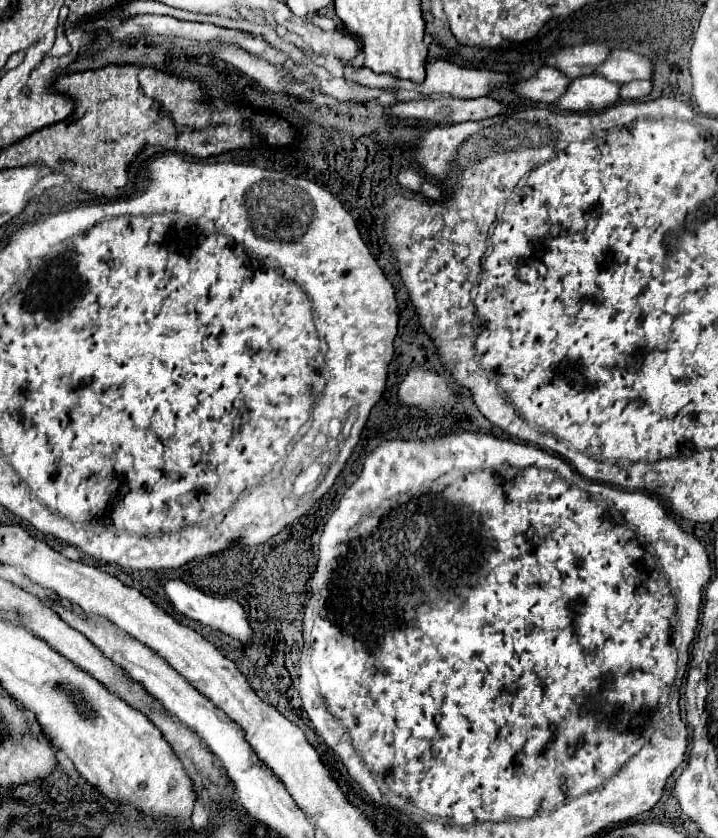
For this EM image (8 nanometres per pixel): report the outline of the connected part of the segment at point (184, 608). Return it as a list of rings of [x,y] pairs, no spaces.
[[[163,580],[163,590],[181,614],[225,634],[231,634],[243,644],[251,640],[251,626],[243,608],[235,600],[211,598],[181,580]]]

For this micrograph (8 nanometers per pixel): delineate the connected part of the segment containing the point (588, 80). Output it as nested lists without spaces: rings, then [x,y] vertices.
[[[599,74],[575,78],[569,84],[569,92],[557,100],[561,110],[575,110],[575,112],[599,112],[619,102],[621,84],[615,84]]]

